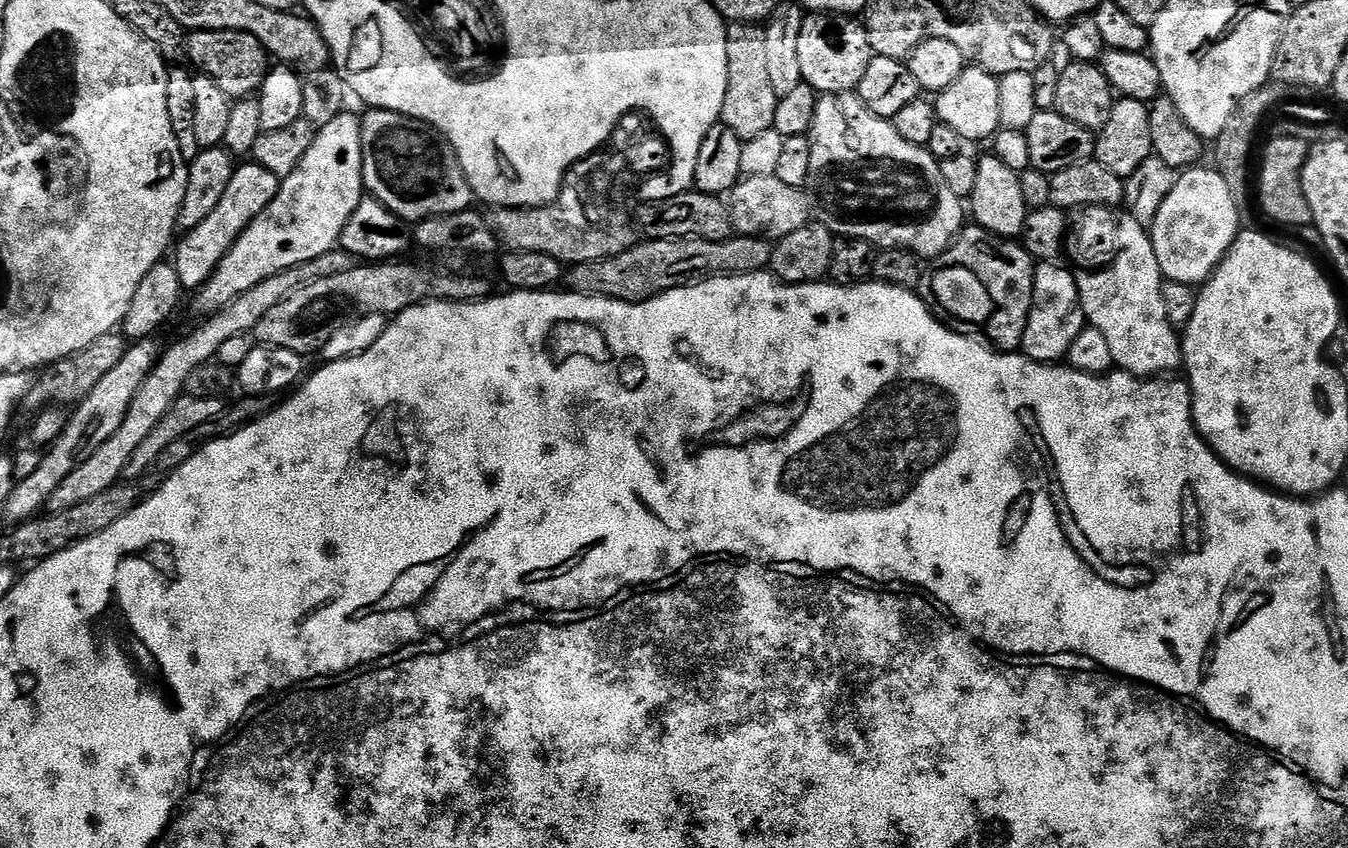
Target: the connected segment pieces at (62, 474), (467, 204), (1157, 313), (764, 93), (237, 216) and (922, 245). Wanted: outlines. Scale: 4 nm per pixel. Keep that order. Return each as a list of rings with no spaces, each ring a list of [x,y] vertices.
[[[156,338],[135,341],[122,362],[118,362],[118,366],[114,366],[114,370],[110,370],[110,374],[106,374],[102,382],[94,386],[94,390],[90,390],[90,394],[81,404],[75,405],[74,411],[69,415],[66,430],[54,441],[51,448],[43,453],[38,470],[30,478],[13,487],[2,510],[2,516],[9,520],[9,525],[22,524],[25,520],[41,515],[54,490],[58,490],[58,486],[62,486],[62,482],[66,482],[66,478],[70,478],[70,474],[74,474],[74,470],[78,470],[82,462],[94,458],[94,453],[100,447],[106,446],[106,442],[110,442],[114,434],[118,434],[122,422],[126,422],[126,414],[134,402],[134,394],[138,394],[138,390],[160,361],[162,344],[158,341]]]
[[[381,108],[365,113],[362,116],[364,187],[371,199],[385,204],[405,222],[449,216],[473,207],[472,187],[456,152],[436,129]]]
[[[1129,219],[1119,225],[1119,247],[1116,260],[1107,268],[1079,277],[1080,304],[1084,308],[1084,319],[1091,327],[1102,330],[1106,343],[1110,345],[1113,365],[1117,369],[1141,378],[1156,378],[1161,374],[1171,373],[1168,372],[1171,368],[1181,367],[1182,340],[1168,317],[1164,301],[1166,281],[1158,266],[1158,256],[1154,254],[1151,235],[1138,222]]]
[[[732,22],[727,25],[727,30],[728,85],[720,118],[723,127],[734,130],[734,134],[738,134],[741,140],[754,140],[764,132],[773,131],[778,99],[774,94],[774,86],[770,86],[770,74],[766,66],[764,28],[755,24]]]
[[[244,162],[237,167],[214,214],[210,214],[210,218],[206,218],[202,226],[187,233],[180,245],[175,245],[174,263],[184,289],[199,290],[204,287],[206,281],[216,273],[216,268],[226,258],[226,254],[236,245],[240,235],[266,210],[266,206],[270,206],[270,202],[274,202],[280,182],[281,177],[270,174],[261,164]]]
[[[824,94],[816,101],[816,114],[812,123],[812,131],[810,133],[812,141],[812,149],[810,150],[810,174],[808,175],[807,187],[812,188],[810,191],[810,204],[814,209],[814,216],[819,223],[832,231],[833,237],[855,238],[857,241],[865,244],[871,244],[877,250],[895,250],[897,252],[911,252],[917,258],[925,258],[924,256],[940,256],[943,257],[948,249],[956,243],[961,235],[960,227],[964,224],[964,216],[966,220],[965,205],[950,191],[950,186],[946,186],[946,178],[942,178],[942,170],[940,169],[940,161],[935,160],[929,154],[927,147],[915,144],[914,142],[906,142],[906,138],[902,138],[902,134],[898,134],[898,130],[892,125],[891,120],[883,120],[875,116],[856,94]]]

